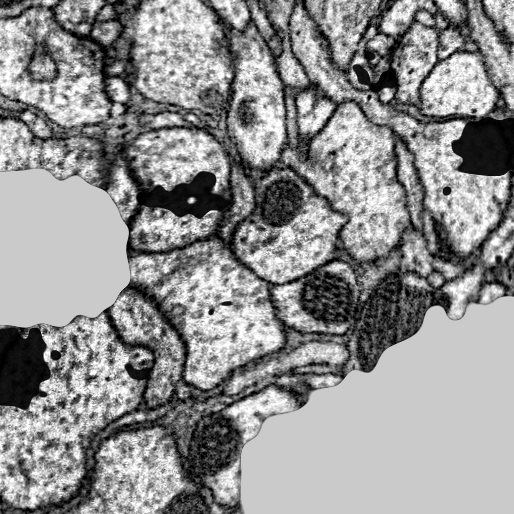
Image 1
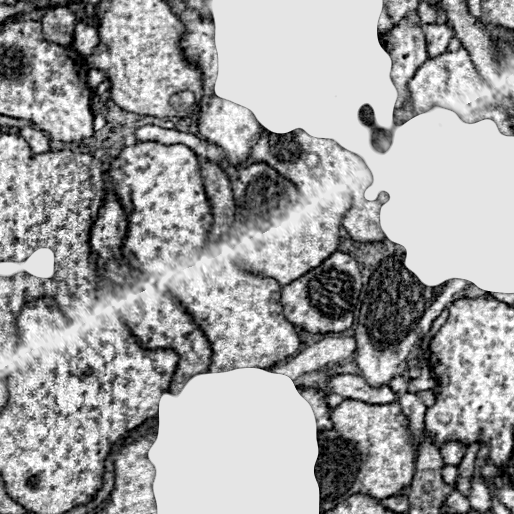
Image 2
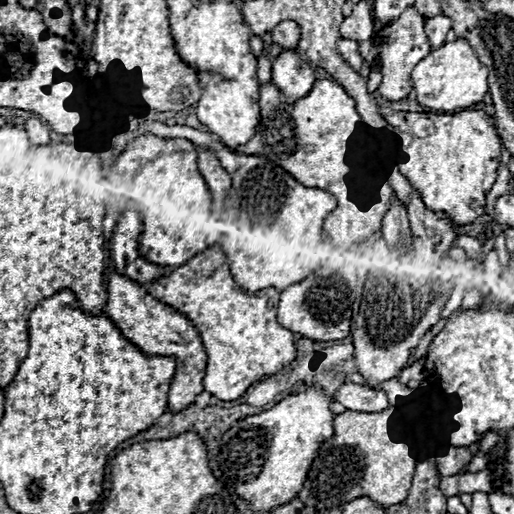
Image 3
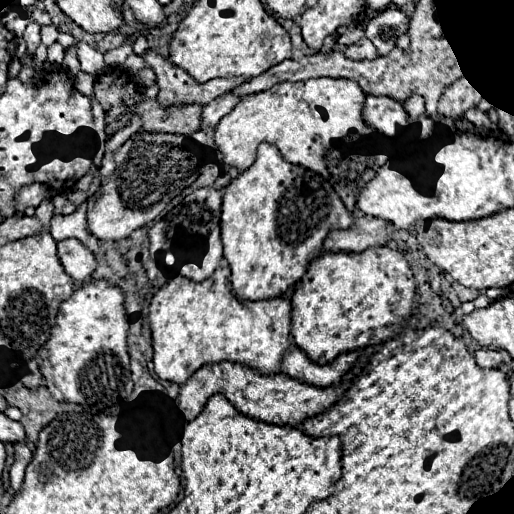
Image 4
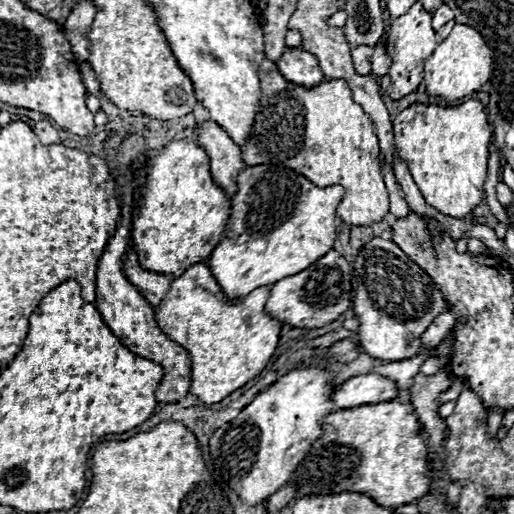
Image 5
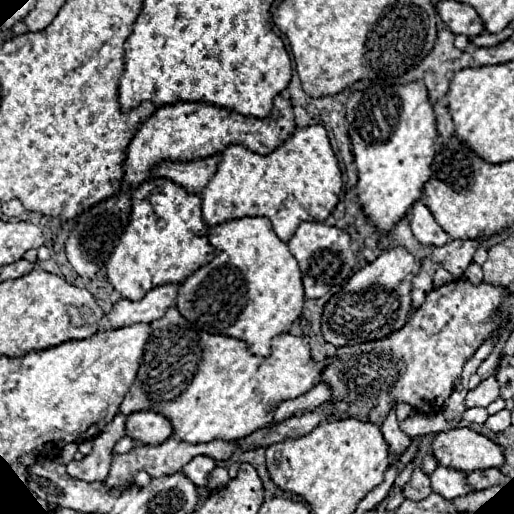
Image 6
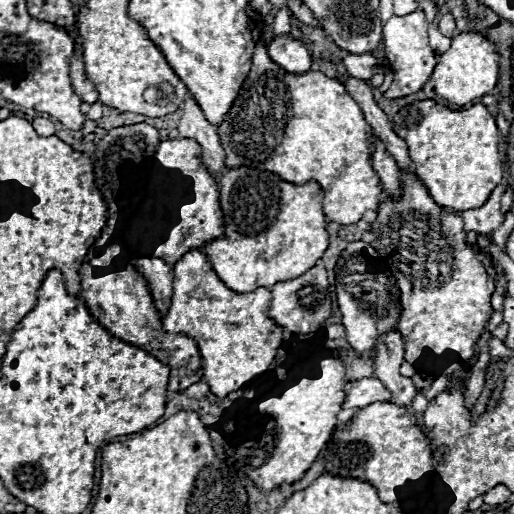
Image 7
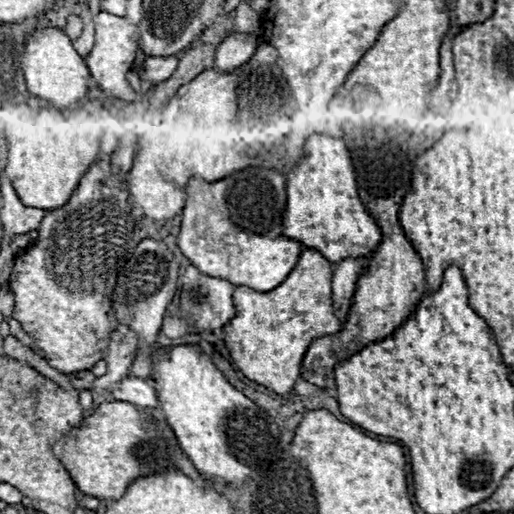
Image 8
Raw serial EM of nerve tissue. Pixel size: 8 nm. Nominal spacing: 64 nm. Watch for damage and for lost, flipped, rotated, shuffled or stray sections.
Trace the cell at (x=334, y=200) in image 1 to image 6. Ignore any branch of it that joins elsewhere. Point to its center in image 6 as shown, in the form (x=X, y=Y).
(x=210, y=387)

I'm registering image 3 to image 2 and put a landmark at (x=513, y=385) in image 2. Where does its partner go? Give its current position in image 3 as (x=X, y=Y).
(x=512, y=393)

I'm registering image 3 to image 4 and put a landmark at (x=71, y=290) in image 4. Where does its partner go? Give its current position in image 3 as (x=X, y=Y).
(x=340, y=418)

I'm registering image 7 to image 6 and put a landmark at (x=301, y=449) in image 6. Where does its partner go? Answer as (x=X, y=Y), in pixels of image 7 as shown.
(x=420, y=146)

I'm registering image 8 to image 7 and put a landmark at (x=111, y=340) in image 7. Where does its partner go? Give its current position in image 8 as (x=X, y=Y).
(x=393, y=339)

